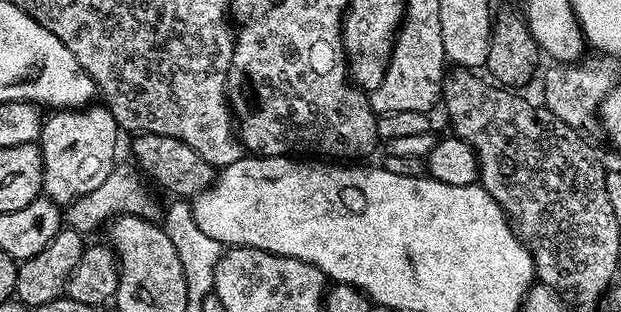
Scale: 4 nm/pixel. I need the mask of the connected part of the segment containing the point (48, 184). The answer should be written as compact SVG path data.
M100 103L84 108L58 109L43 118L38 140L44 163L43 196L67 207L79 197L90 195L117 168L116 133L114 115Z

